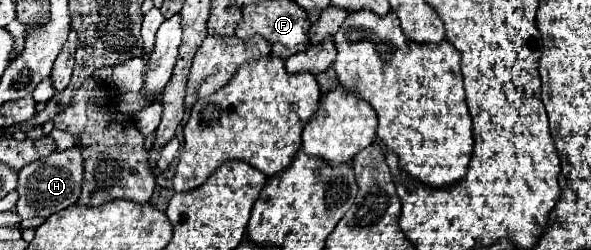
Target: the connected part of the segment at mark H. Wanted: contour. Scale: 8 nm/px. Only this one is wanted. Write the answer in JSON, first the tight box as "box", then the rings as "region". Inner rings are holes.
{"box":[17,147,83,219],"region":[[[71,147],[67,151],[55,151],[49,157],[43,157],[39,161],[29,163],[19,171],[19,201],[17,201],[17,213],[21,219],[29,217],[49,217],[57,211],[63,211],[65,207],[77,203],[79,191],[83,183],[83,155],[81,147]]]}

